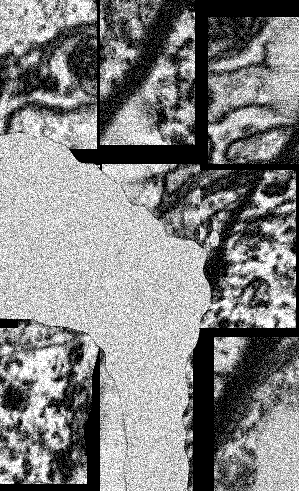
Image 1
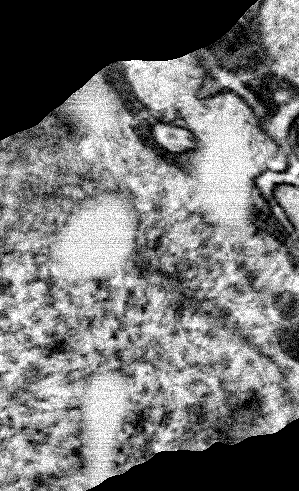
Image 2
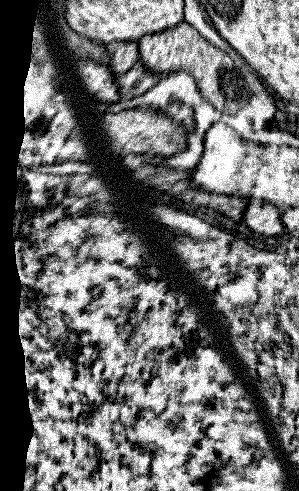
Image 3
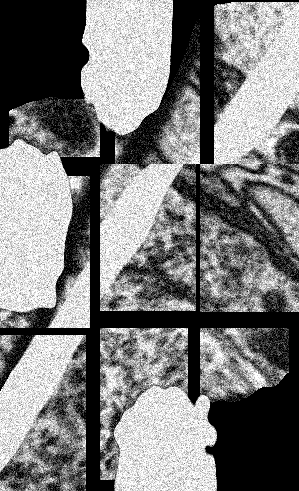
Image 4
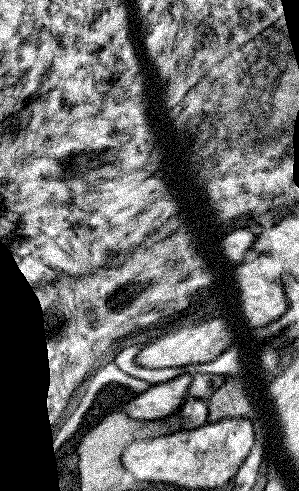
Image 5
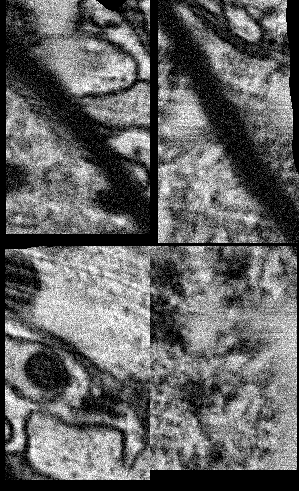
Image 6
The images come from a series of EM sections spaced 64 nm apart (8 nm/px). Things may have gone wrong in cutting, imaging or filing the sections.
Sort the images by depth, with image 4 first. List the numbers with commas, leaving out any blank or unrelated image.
4, 2, 5, 6, 1, 3

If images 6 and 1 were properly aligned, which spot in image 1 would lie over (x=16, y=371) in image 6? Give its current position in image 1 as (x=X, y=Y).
(x=223, y=99)

